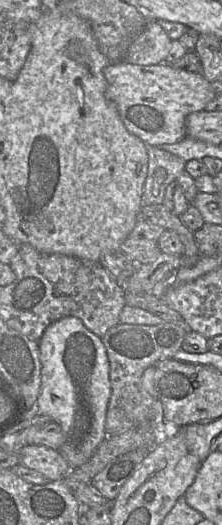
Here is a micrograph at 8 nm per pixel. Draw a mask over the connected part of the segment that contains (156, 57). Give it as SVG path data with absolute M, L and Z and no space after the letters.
M148 21L131 43L125 61L136 65L164 63L172 40L157 21Z

